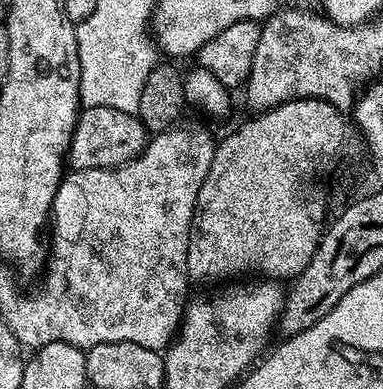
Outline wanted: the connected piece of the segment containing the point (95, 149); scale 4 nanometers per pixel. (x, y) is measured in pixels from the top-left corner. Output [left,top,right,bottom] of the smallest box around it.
[69,107,148,169]

